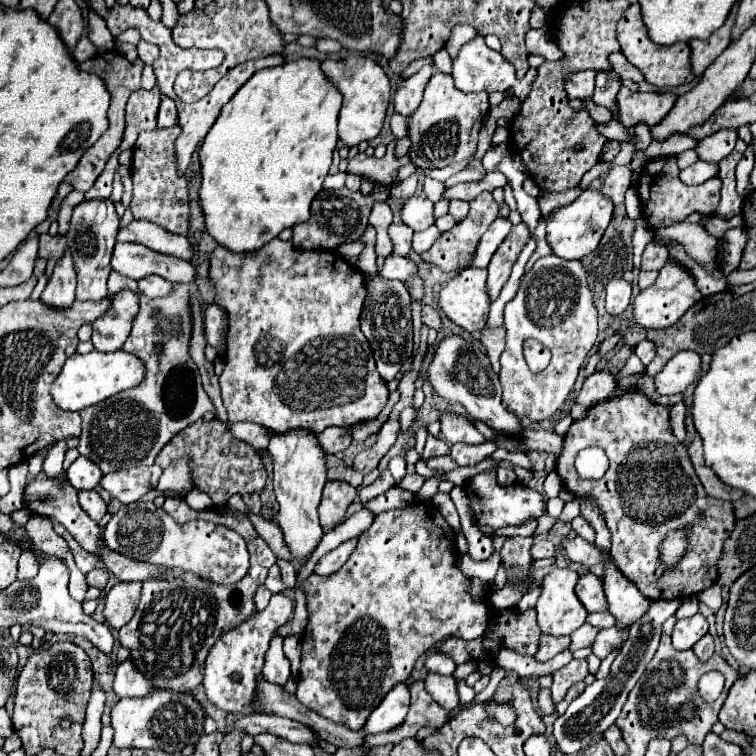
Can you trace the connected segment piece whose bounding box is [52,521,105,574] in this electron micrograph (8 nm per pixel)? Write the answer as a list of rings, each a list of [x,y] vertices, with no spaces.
[[[52,521],[54,530],[60,535],[68,544],[74,556],[76,566],[83,574],[89,573],[93,569],[105,568],[102,561],[92,554],[89,554],[79,546],[79,543],[67,532],[67,530],[58,522]]]

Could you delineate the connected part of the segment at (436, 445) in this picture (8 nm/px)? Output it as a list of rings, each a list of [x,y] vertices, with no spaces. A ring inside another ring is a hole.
[[[429,436],[427,444],[425,444],[425,450],[421,454],[421,460],[427,462],[429,458],[435,458],[435,456],[449,456],[449,450],[451,450],[451,446],[445,440]]]

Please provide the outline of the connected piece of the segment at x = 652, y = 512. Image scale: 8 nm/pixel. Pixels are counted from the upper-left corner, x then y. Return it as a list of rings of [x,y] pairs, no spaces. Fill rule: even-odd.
[[[629,390],[619,398],[597,404],[583,420],[573,422],[565,434],[563,454],[557,460],[557,474],[561,476],[565,488],[575,496],[591,494],[597,498],[613,536],[613,564],[647,600],[683,600],[715,584],[723,542],[733,532],[737,518],[731,502],[721,502],[705,494],[685,446],[675,440],[669,428],[667,406],[649,402],[647,396],[637,390]],[[587,446],[603,448],[611,462],[609,470],[599,480],[583,480],[575,472],[575,456]],[[645,448],[649,448],[649,460],[643,458],[635,462],[633,456]],[[637,496],[645,500],[647,510],[633,516],[631,502]],[[679,526],[689,526],[691,530],[689,552],[675,570],[657,578],[655,568],[659,562],[661,538]]]

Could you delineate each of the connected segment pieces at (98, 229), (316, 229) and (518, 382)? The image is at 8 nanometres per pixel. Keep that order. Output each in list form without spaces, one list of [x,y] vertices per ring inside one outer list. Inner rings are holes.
[[[85,200],[73,210],[71,228],[67,236],[39,236],[39,256],[41,258],[61,258],[67,244],[71,244],[75,270],[77,270],[77,300],[99,302],[107,298],[107,276],[111,272],[109,260],[115,246],[115,236],[119,230],[119,216],[111,200]]]
[[[373,186],[369,194],[353,192],[349,188],[321,190],[311,204],[311,220],[293,228],[295,250],[337,250],[341,244],[355,242],[369,224],[369,214],[375,202],[389,198],[389,186]]]
[[[549,254],[537,260],[531,272],[527,272],[521,278],[521,288],[517,296],[509,302],[509,306],[505,306],[505,328],[507,328],[507,344],[501,354],[501,372],[499,372],[499,380],[503,386],[503,404],[507,406],[509,412],[517,414],[519,418],[529,418],[533,422],[545,420],[553,416],[559,410],[559,406],[567,400],[577,380],[579,368],[583,366],[589,350],[593,348],[597,340],[597,310],[593,306],[593,298],[591,298],[583,264],[577,260],[569,262],[569,260],[557,258],[555,254]],[[529,338],[539,340],[553,354],[551,364],[543,372],[537,372],[537,374],[533,374],[527,368],[527,362],[523,360],[523,342]]]

